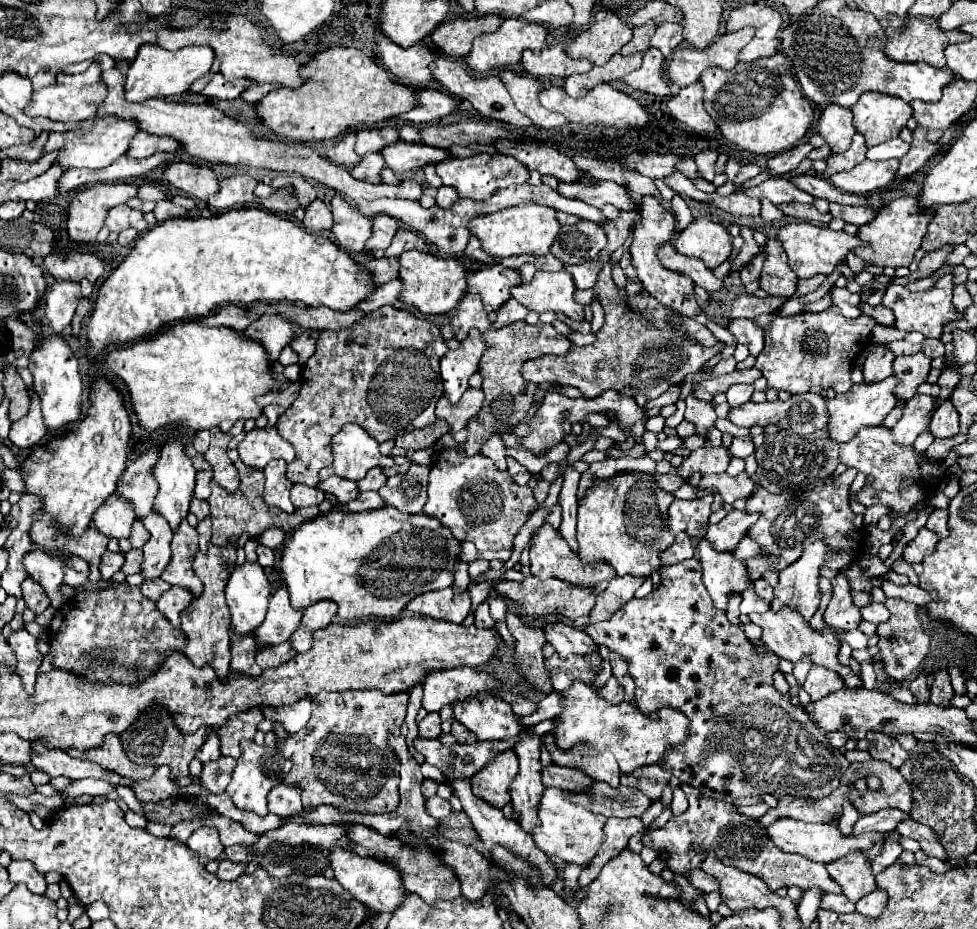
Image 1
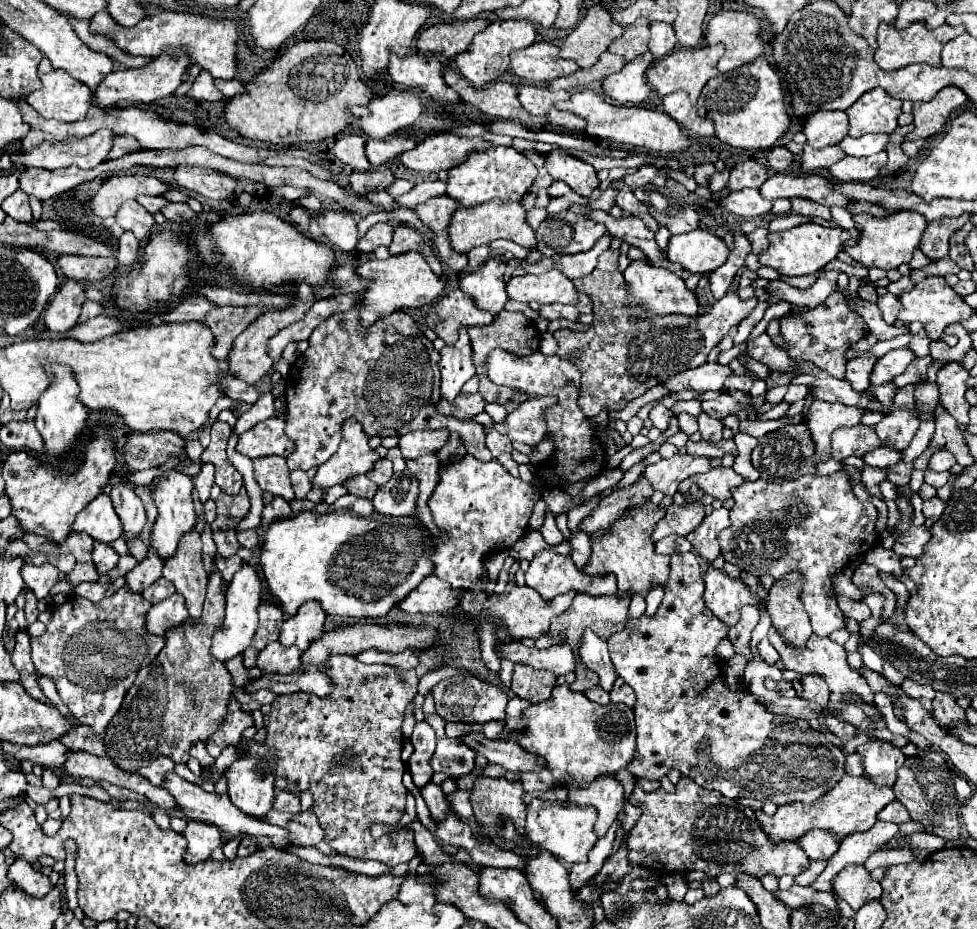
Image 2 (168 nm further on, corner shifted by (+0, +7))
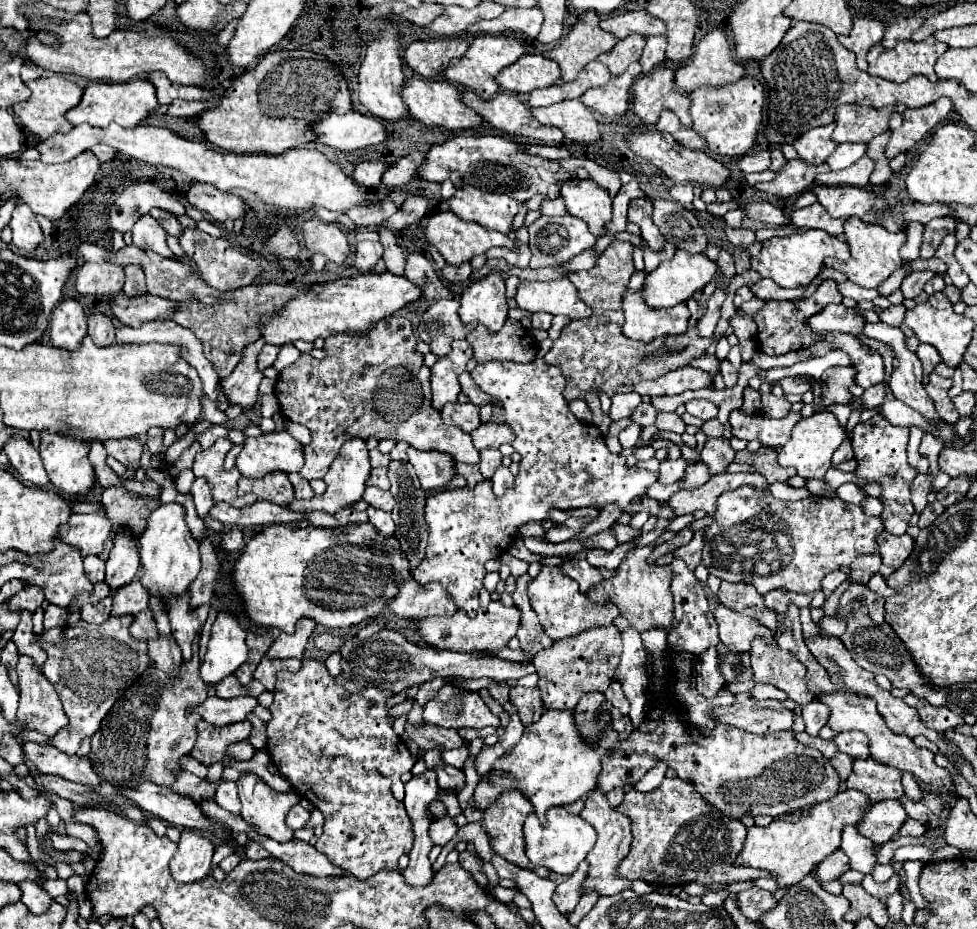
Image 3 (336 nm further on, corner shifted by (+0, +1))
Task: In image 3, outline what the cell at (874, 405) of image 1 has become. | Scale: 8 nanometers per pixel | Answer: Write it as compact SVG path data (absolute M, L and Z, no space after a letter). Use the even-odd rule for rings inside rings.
M816 411L808 419L800 419L796 427L792 429L792 435L788 443L780 449L776 449L778 463L782 467L794 467L796 473L804 479L820 479L832 465L832 453L840 447L840 443L846 439L846 431L838 425L834 413L830 411Z

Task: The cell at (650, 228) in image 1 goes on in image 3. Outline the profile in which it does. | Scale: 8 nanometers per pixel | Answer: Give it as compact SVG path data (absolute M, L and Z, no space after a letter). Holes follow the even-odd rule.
M640 291L626 293L622 309L626 317L622 335L642 343L650 343L656 337L680 335L686 331L690 319L690 311L686 305L676 305L670 309L650 309L644 303Z

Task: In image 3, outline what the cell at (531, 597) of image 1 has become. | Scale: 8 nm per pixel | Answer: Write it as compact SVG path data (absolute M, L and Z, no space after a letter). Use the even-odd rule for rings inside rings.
M492 601L486 611L478 609L478 615L470 619L464 611L456 611L452 617L422 617L416 621L420 639L434 649L448 649L458 653L494 653L516 635L520 625L520 609L506 607L500 601Z

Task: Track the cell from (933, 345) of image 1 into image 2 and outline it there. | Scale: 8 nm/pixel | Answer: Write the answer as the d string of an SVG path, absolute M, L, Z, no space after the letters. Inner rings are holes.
M920 331L914 335L914 339L910 341L910 349L916 351L918 357L924 357L924 355L930 355L930 339L926 335L926 331Z

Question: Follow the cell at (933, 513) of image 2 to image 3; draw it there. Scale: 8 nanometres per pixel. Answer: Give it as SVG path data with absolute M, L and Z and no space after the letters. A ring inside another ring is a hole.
M934 501L934 503L930 503L930 505L926 505L926 509L920 513L920 519L918 519L918 527L920 529L924 529L924 527L928 527L940 513L944 511L944 507L938 503L938 501Z

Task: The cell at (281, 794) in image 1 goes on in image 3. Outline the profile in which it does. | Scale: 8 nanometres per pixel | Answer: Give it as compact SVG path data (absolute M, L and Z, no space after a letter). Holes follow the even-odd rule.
M300 803L294 805L286 815L286 823L290 829L302 829L308 823L308 819L310 819L310 811L306 811Z

